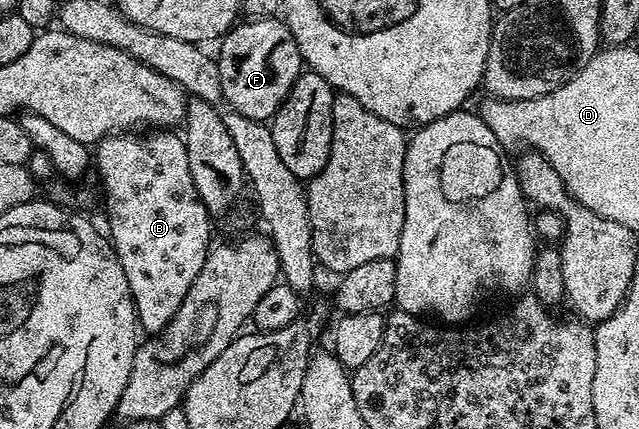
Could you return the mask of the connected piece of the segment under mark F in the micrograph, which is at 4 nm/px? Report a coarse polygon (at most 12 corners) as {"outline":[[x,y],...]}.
{"outline":[[244,19],[217,61],[226,107],[270,121],[305,70],[286,20]]}

